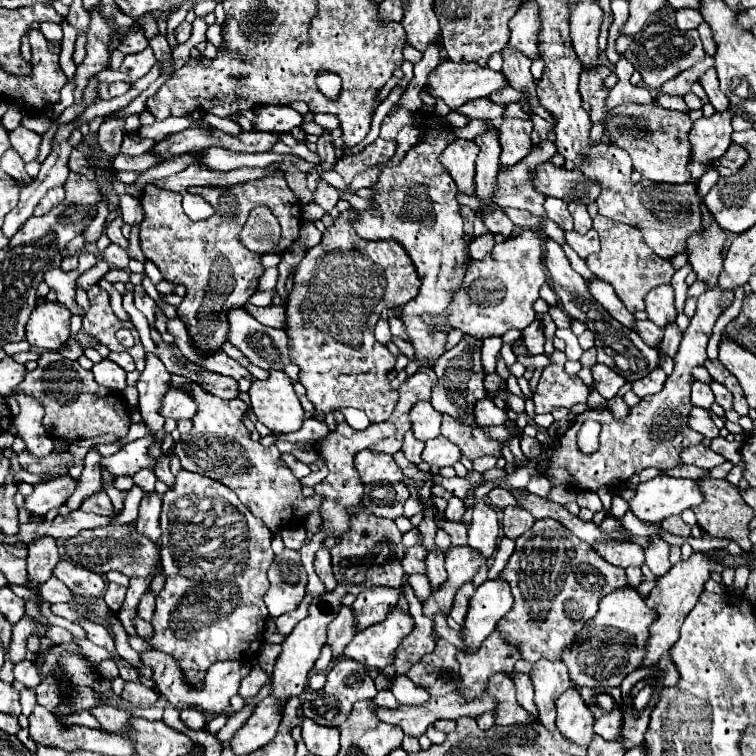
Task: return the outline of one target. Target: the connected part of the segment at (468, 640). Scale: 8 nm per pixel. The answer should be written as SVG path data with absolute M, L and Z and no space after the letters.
M486 580L482 586L478 586L478 590L474 592L474 596L468 602L468 612L464 618L464 626L460 630L460 638L464 642L462 650L464 652L476 652L480 648L480 644L494 632L496 622L512 608L512 594L508 592L508 584L500 582L500 580Z

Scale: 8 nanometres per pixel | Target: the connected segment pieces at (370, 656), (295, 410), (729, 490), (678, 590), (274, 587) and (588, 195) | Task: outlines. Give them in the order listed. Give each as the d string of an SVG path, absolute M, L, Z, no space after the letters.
M396 606L384 622L356 634L344 648L344 656L368 668L384 668L394 662L396 648L412 630L414 618Z
M272 370L268 380L254 380L250 402L258 420L274 434L296 432L304 422L304 408L292 388L286 372Z
M710 476L696 480L696 484L700 486L700 492L704 496L704 502L700 506L692 508L696 518L698 518L698 526L714 538L734 540L742 548L742 552L752 552L752 542L748 542L748 532L750 532L748 524L754 518L754 510L744 502L738 488L726 480L716 480Z
M694 552L690 560L686 562L680 562L676 566L672 566L656 584L656 588L650 592L646 604L650 608L654 608L656 612L656 620L650 624L650 636L646 640L646 654L640 662L640 668L648 668L648 666L654 666L660 662L660 658L676 644L676 640L680 638L680 628L682 628L682 622L684 618L688 616L688 612L692 610L696 598L702 594L702 586L704 582L710 578L710 572L716 570L716 572L722 572L724 566L716 566L716 562L708 560L708 556L700 554L700 552Z
M288 548L282 554L276 554L272 566L268 568L268 580L270 590L266 592L264 602L272 618L298 608L306 588L306 572L300 562L300 554Z
M552 162L536 166L532 186L544 196L554 196L566 204L576 202L582 206L588 206L600 194L600 184L596 180L588 180L580 170L558 168Z

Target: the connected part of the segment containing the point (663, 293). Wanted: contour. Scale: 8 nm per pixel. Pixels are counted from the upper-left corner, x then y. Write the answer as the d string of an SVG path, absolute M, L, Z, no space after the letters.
M670 284L658 286L646 296L646 314L648 320L652 320L658 326L666 326L670 318L676 318L676 308L674 308L674 288Z

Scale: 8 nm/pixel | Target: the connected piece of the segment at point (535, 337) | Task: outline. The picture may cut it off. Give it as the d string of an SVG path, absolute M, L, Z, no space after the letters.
M538 324L528 326L528 330L524 330L522 334L526 336L526 348L528 348L526 356L536 356L536 354L542 354L544 352L546 338L538 332Z

